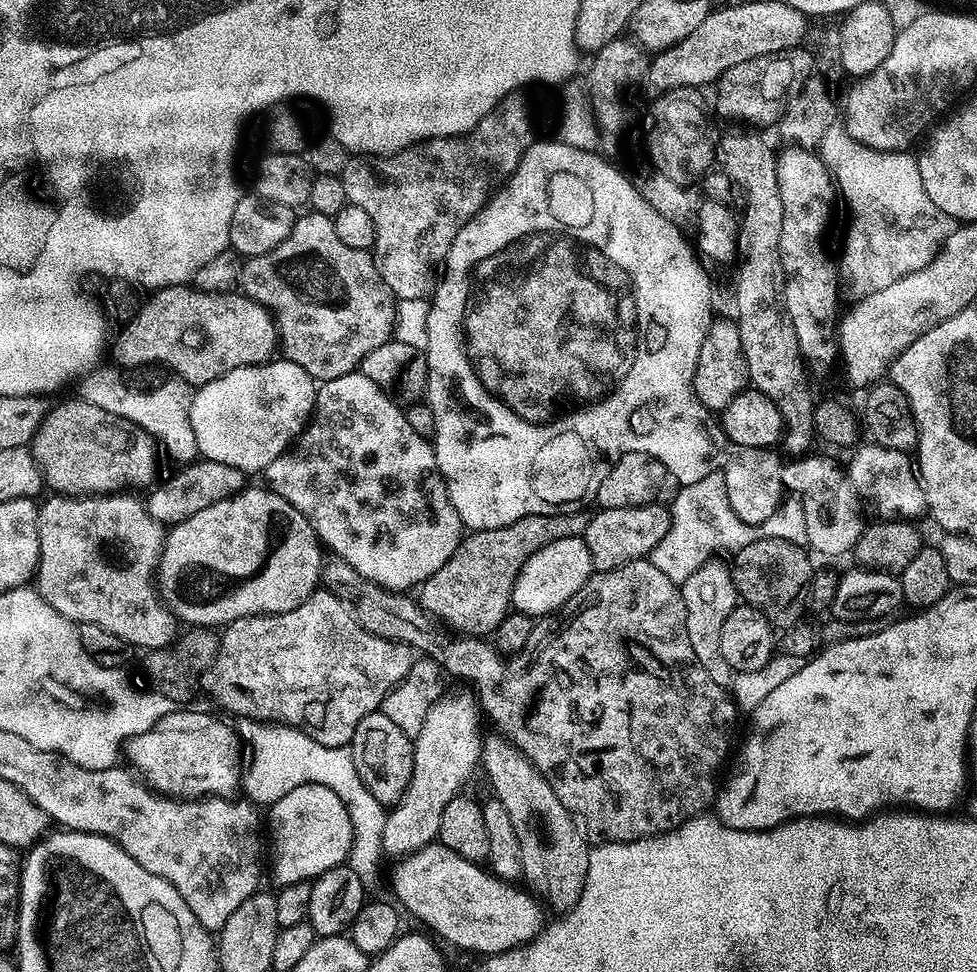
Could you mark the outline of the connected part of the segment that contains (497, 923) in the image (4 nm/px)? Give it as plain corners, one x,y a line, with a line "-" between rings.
433,842
410,852
397,864
392,888
399,907
421,920
429,933
437,932
456,948
495,954
531,944
542,931
541,905
531,891
523,892
515,883
499,880
487,867
462,858
442,843

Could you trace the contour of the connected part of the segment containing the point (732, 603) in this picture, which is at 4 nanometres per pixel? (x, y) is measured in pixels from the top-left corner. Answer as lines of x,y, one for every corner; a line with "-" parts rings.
711,558
704,565
690,575
690,578
682,584
684,593
684,605
686,606
686,634
690,634
690,647
694,650
694,658
718,682
718,686
731,689
733,670
722,658
720,647
722,646
722,625
726,618
730,618
732,611
738,606
738,593
732,581
732,569
720,558

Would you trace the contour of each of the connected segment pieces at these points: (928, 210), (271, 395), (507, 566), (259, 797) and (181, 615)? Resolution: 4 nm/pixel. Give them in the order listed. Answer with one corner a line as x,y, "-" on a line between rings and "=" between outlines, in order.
843,123
832,124
818,145
818,155
828,167
839,195
848,203
852,211
852,221
848,224
848,233
844,236
844,253
838,256
838,276
842,281
845,293
852,295
853,301
863,300
865,296
878,290
886,290
890,282
898,282
898,278
906,278
906,274
914,274
914,270
922,270
940,251
946,238
960,227
959,221
940,210
922,186
920,165
915,155
903,152
883,152
874,150
854,138
844,129
=
283,358
235,368
214,382
201,384
193,391
190,406
195,451
203,459
226,462
245,474
263,473
308,427
317,391
317,381
302,366
=
581,510
578,512
563,512
562,514
534,514
533,516
527,516
526,518
518,518
518,522
510,522
510,526
505,528
491,528
490,530
482,530
477,532
475,530
469,531
467,535
463,537
458,546
458,550
454,550
454,554
450,554
450,558
446,562
446,566
442,566
442,570
438,570
430,579
424,581
419,585
418,593
420,592
420,604
429,612
432,616
437,616
440,620
445,620
452,628
457,628
457,633
463,634
468,638
488,638
495,633
496,627
502,623
504,617
509,615
510,605
512,602
512,591
514,590
514,582
518,578
518,574
522,570
522,566
528,560
530,554
534,554
544,544
550,542
558,542
558,538
570,538
571,536
583,536
588,521
590,519
589,513
=
272,722
267,726
253,728
256,729
252,732
252,761
249,764
247,761
246,764
247,799
257,806
271,806
274,802
278,802
278,798
282,798
287,792
294,790
294,786
321,784
334,789
338,798
342,798
352,823
352,851
348,853
347,867
352,868
354,874
358,874
358,878
364,885
372,886
372,884
378,883
380,880
379,860
380,856
385,855
382,846
382,830
384,829
386,808
385,805
378,802
378,798
374,798
374,794
370,794
370,790
366,790
366,786
352,761
351,751
347,747
331,748
330,746
322,746
322,742
314,742
314,738
310,738
296,726
=
246,486
238,494
226,498
222,502
214,502
214,506
206,506
199,514
194,514
194,518
186,518
186,522
171,525
170,531
164,537
164,549
160,552
160,563
158,565
158,592
162,597
163,603
177,621
185,620
188,626
227,626
234,623
243,616
262,616
273,612
289,612
306,598
310,598
312,592
317,591
320,580
320,551
322,545
312,529
312,523
306,519
286,498
282,498
278,493
273,492
267,486
252,488

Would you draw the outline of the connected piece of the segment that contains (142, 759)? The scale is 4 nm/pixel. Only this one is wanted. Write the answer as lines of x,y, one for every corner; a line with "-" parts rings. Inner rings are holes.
172,710
150,730
126,744
129,756
144,771
143,779
169,798
224,798
242,780
240,740
224,720
208,712

